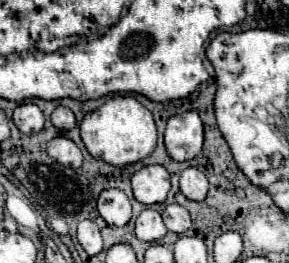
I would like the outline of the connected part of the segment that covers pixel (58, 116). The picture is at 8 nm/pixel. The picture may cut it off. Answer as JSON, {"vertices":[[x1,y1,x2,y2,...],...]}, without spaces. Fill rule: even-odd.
{"vertices":[[58,106,58,108,52,112,52,124,54,124,58,130,68,132,68,130,72,130,72,128,76,126,76,118,74,118,74,114,72,114,70,108]]}

